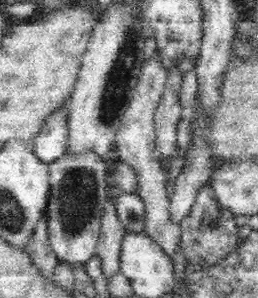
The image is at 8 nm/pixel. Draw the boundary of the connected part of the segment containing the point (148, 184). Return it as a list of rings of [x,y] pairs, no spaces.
[[[156,54],[143,62],[140,80],[136,89],[132,92],[129,106],[122,112],[122,123],[116,133],[116,156],[126,161],[134,170],[137,176],[135,192],[140,196],[143,203],[143,220],[141,231],[144,232],[163,253],[163,258],[169,261],[171,271],[174,271],[176,257],[180,257],[182,247],[182,230],[180,221],[172,218],[170,212],[170,194],[168,190],[167,176],[160,170],[160,165],[152,153],[153,139],[155,135],[152,117],[158,106],[166,86],[167,71],[160,65],[160,59]]]

